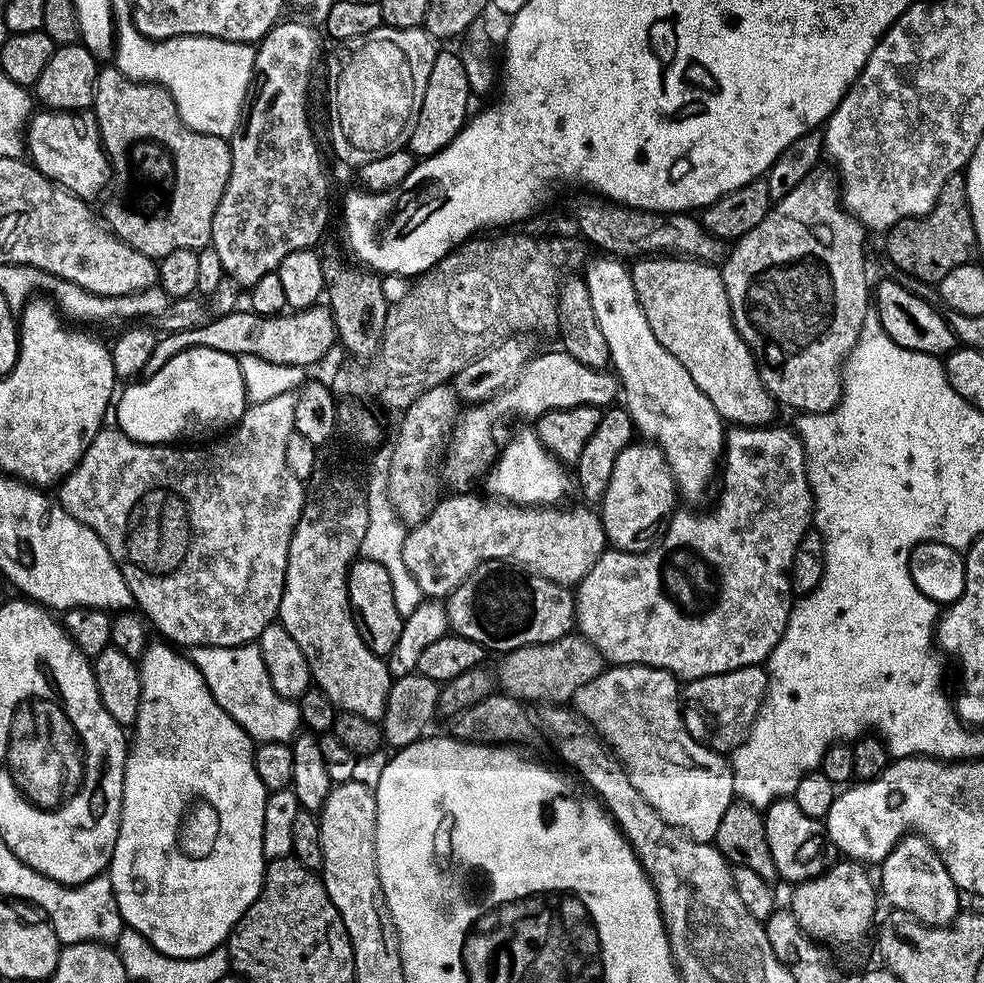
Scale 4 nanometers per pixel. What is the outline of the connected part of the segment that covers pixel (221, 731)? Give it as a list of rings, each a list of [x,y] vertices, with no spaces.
[[[168,642],[149,643],[138,661],[140,681],[142,682],[142,698],[138,706],[138,714],[134,731],[130,736],[128,761],[124,764],[124,789],[122,790],[122,810],[118,838],[114,842],[112,863],[106,869],[106,875],[114,886],[114,898],[118,898],[118,910],[122,914],[125,925],[134,929],[142,938],[146,938],[162,954],[175,960],[193,960],[205,956],[215,948],[221,947],[232,932],[232,927],[246,914],[246,910],[255,902],[264,885],[266,861],[262,850],[262,822],[268,801],[268,787],[258,778],[258,770],[254,766],[254,741],[248,733],[243,732],[218,706],[218,702],[210,694],[202,674],[192,665],[187,655],[179,656],[177,649]]]

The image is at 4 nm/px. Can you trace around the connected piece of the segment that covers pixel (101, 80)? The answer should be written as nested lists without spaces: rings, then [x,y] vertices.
[[[115,66],[101,67],[96,73],[96,93],[92,99],[91,111],[96,117],[96,125],[100,131],[100,137],[104,143],[104,153],[108,156],[108,163],[112,165],[112,179],[103,193],[104,216],[102,220],[111,232],[122,242],[138,250],[148,257],[159,260],[166,254],[178,249],[194,249],[209,247],[212,243],[212,227],[214,226],[214,210],[218,210],[218,202],[222,202],[222,190],[226,190],[226,182],[230,180],[230,162],[232,161],[232,145],[223,136],[214,134],[202,134],[198,130],[190,130],[186,122],[176,109],[174,98],[160,84],[150,84],[143,80],[131,80],[126,74],[122,74]]]

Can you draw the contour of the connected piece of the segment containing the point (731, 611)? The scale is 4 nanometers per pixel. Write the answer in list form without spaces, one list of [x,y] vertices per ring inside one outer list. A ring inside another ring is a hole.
[[[732,426],[726,432],[726,451],[722,457],[722,476],[724,472],[724,490],[720,502],[713,512],[683,512],[677,511],[668,521],[668,527],[658,543],[646,552],[621,552],[606,550],[598,562],[575,585],[576,622],[579,635],[589,640],[598,651],[604,655],[609,665],[645,664],[651,668],[665,668],[673,676],[687,682],[706,678],[714,674],[726,674],[735,668],[763,665],[769,654],[778,646],[782,634],[788,625],[794,603],[792,587],[792,563],[796,557],[798,546],[804,540],[804,535],[814,524],[814,505],[812,502],[812,487],[808,481],[808,461],[804,458],[804,447],[800,437],[791,427],[776,428],[742,428]]]

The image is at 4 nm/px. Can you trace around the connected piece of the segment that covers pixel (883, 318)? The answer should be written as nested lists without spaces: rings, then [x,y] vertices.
[[[884,280],[874,288],[874,312],[890,338],[894,338],[894,342],[906,350],[944,358],[958,347],[958,341],[948,324],[947,315],[939,307],[936,309],[930,301],[931,299],[914,294],[896,280]]]

